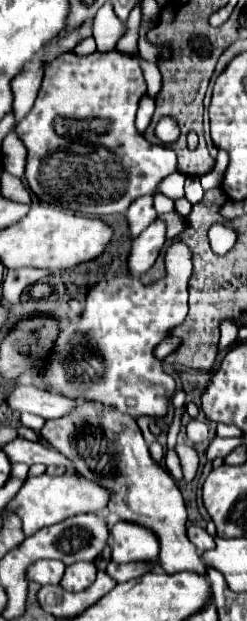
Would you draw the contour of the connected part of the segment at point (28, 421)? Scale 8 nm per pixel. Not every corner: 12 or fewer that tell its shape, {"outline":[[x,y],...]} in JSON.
{"outline":[[22,413],[24,427],[40,431],[44,419],[32,413]]}

